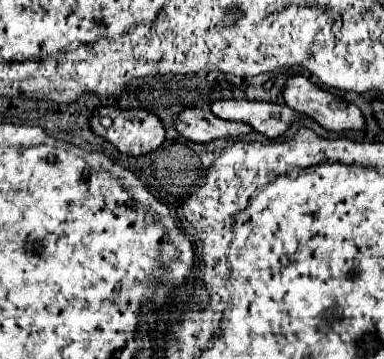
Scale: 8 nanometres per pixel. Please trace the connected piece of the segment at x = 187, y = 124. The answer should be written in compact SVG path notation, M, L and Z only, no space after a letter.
M197 107L183 109L181 115L177 115L175 119L175 129L183 139L193 143L207 143L219 137L247 135L251 131L247 123L225 121L209 113L209 109L197 109Z

